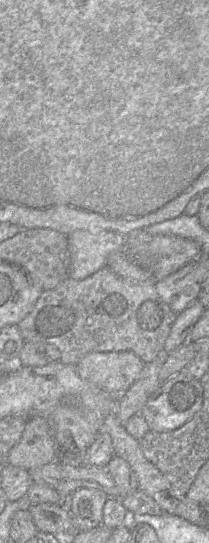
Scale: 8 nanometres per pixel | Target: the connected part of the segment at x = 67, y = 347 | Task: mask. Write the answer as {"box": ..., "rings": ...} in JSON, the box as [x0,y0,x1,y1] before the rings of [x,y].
{"box":[18,267,177,365],"rings":[[[104,267],[82,280],[66,278],[55,288],[43,291],[18,327],[24,342],[41,341],[56,346],[60,351],[59,361],[66,365],[76,365],[88,353],[119,351],[132,351],[147,364],[163,350],[176,318],[177,314],[158,295],[154,281],[130,281]]]}

